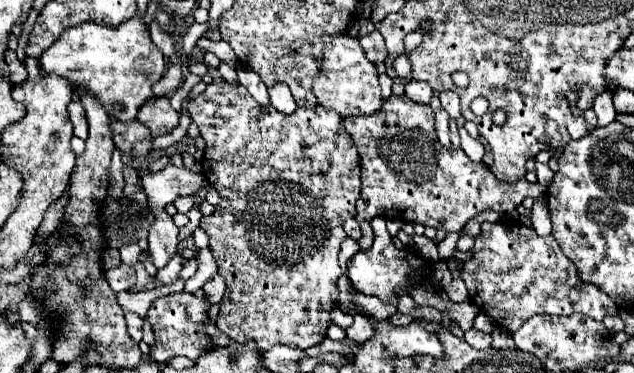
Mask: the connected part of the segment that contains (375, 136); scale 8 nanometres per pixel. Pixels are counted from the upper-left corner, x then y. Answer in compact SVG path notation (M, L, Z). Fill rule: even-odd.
M390 95L378 113L368 117L348 117L344 119L344 127L356 141L360 153L360 167L362 167L362 193L358 201L358 215L356 219L362 221L364 217L386 217L386 219L402 219L412 223L430 225L436 229L446 229L450 233L460 233L464 225L474 219L482 211L498 211L510 213L516 209L526 197L538 199L546 195L546 187L540 183L530 183L520 179L518 183L504 183L496 179L484 163L474 163L462 149L446 149L440 145L434 129L434 111L428 105L418 105L406 95Z

